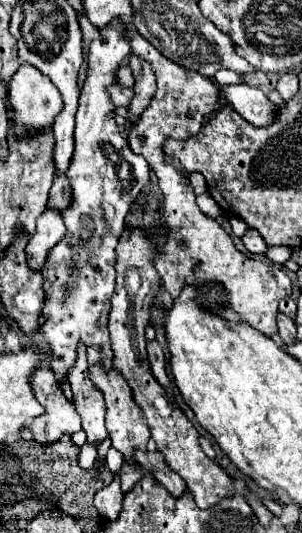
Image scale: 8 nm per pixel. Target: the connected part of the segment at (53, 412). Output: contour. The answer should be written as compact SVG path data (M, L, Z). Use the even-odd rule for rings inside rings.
M47 365L33 371L31 389L35 399L45 407L45 413L35 417L29 425L29 431L39 445L51 445L59 441L61 435L71 435L81 429L75 407L65 399L63 391L57 389L55 375Z

